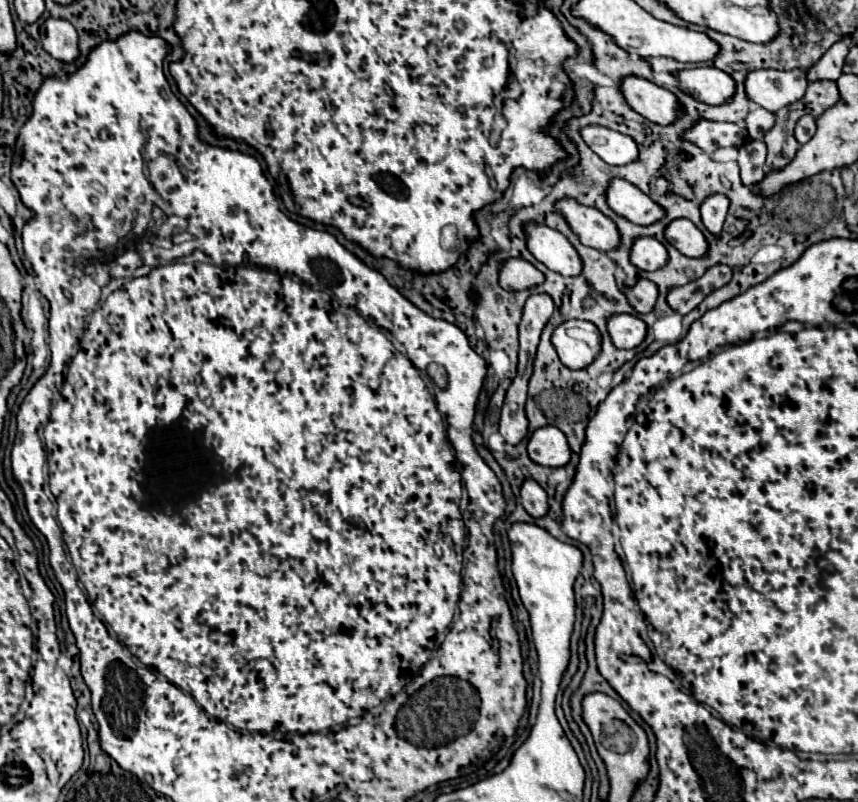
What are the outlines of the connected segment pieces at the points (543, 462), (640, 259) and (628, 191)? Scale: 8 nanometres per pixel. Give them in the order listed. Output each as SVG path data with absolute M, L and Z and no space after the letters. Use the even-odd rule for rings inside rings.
M556 426L536 430L528 442L528 454L536 464L548 468L562 468L570 462L570 446Z
M638 238L632 246L630 262L644 272L660 270L668 262L668 250L654 238Z
M614 178L610 182L608 204L616 214L642 226L650 226L662 220L666 214L666 210L660 204L652 202L652 198L648 198L640 188L632 186L622 178Z

